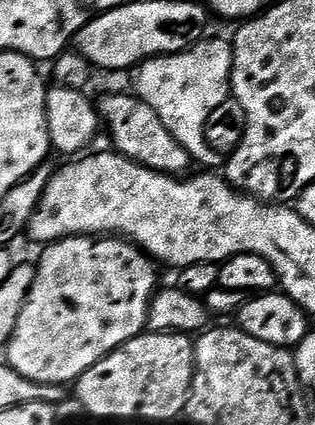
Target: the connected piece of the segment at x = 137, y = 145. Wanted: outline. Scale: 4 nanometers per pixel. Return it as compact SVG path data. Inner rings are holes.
M134 92L107 93L103 98L98 98L97 108L105 133L111 136L111 141L115 144L112 145L114 152L158 173L183 175L190 170L187 168L192 168L189 151L185 151L185 147L181 147L181 143L169 135L165 123L157 119L157 111L153 111L153 107L149 107L149 103L145 103Z

